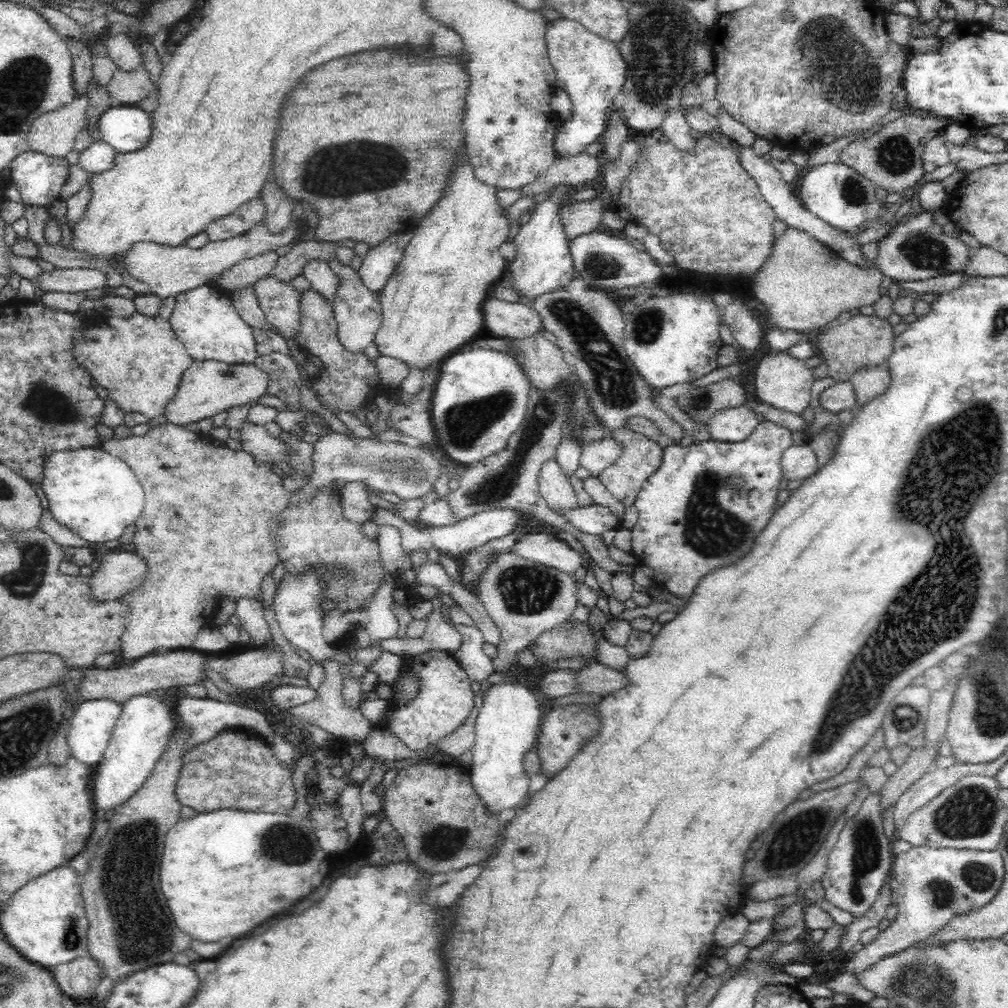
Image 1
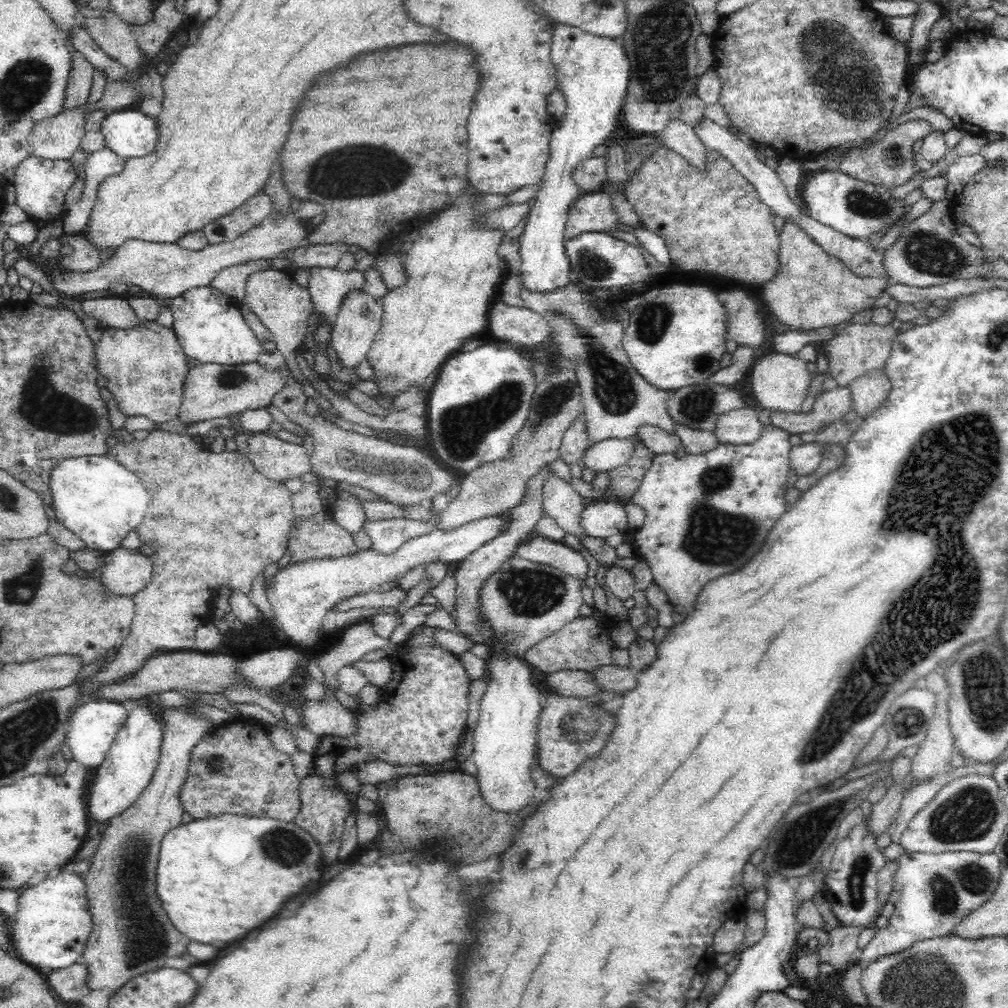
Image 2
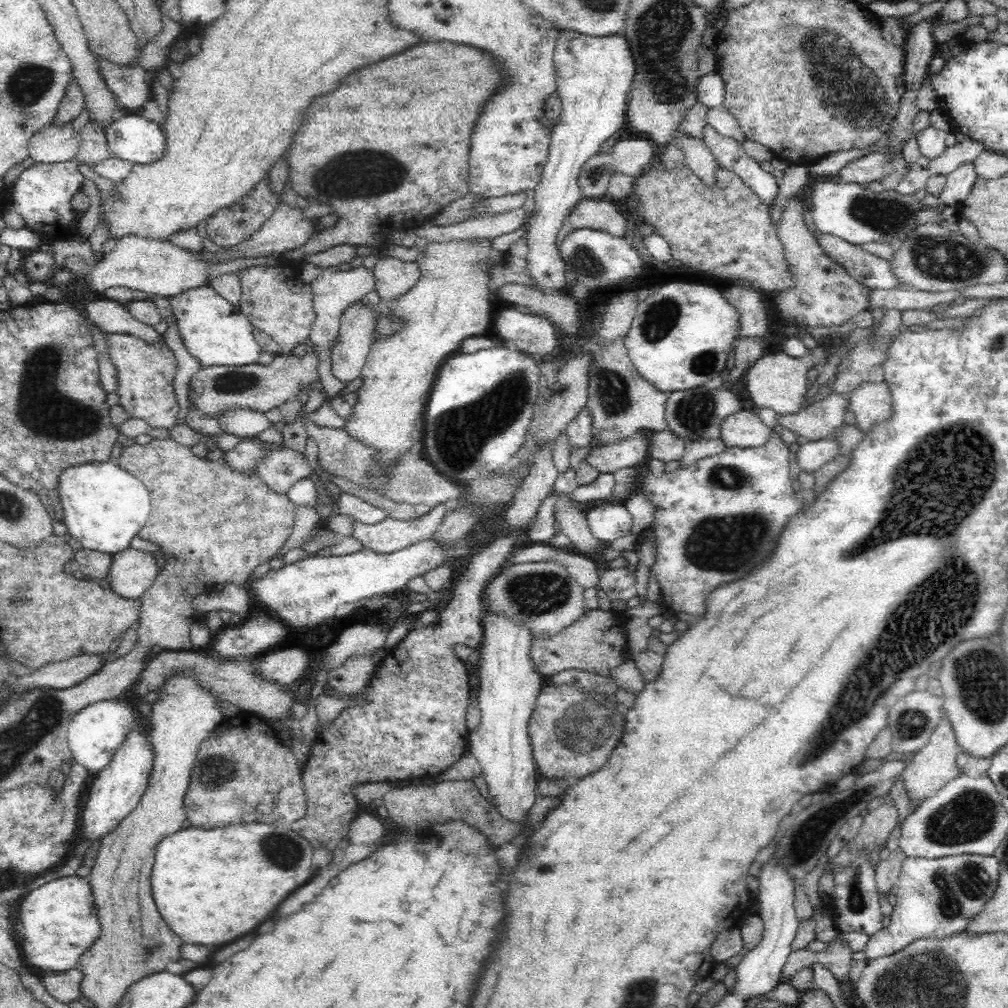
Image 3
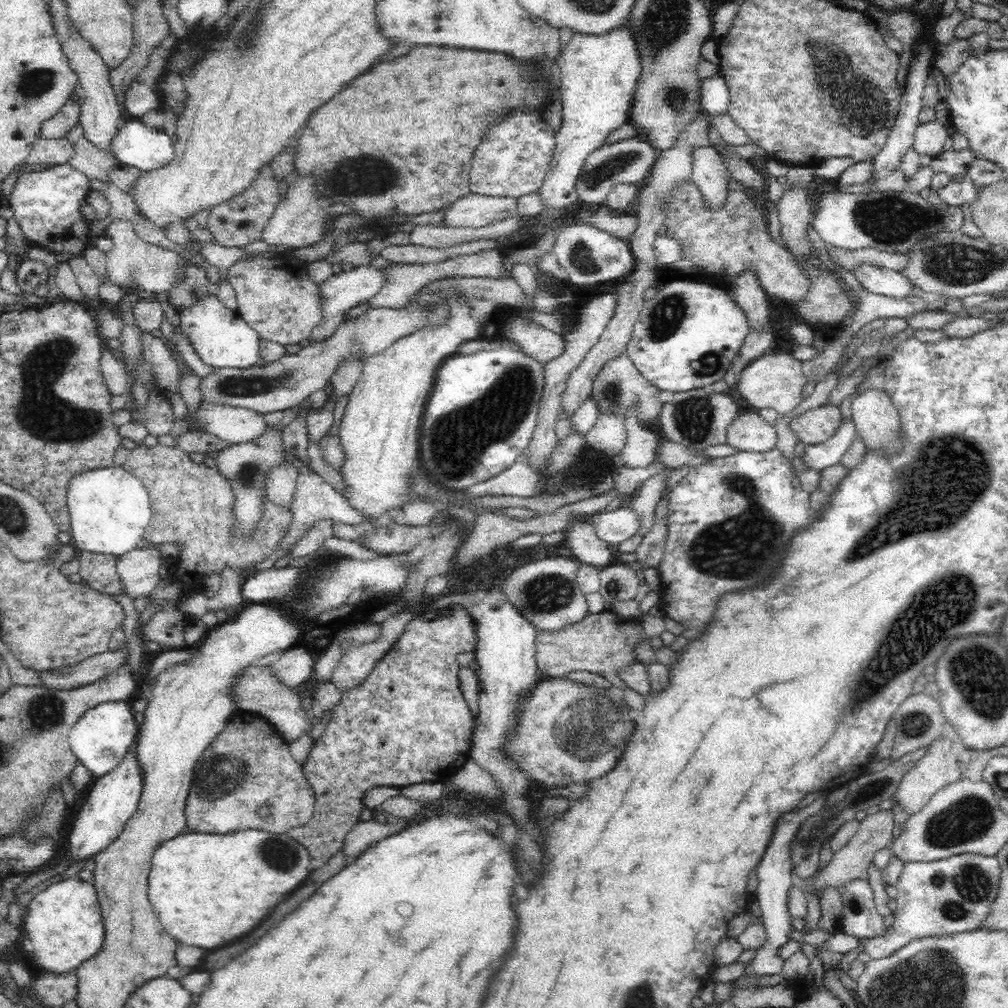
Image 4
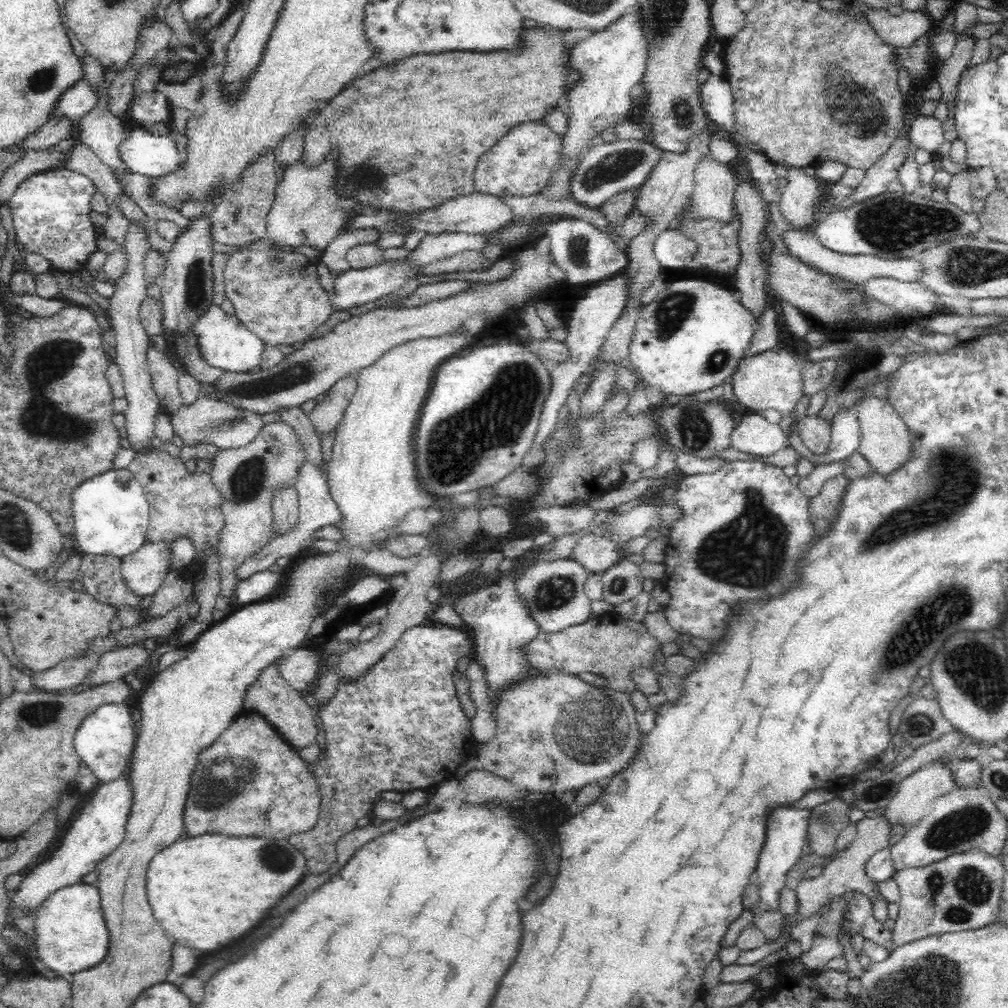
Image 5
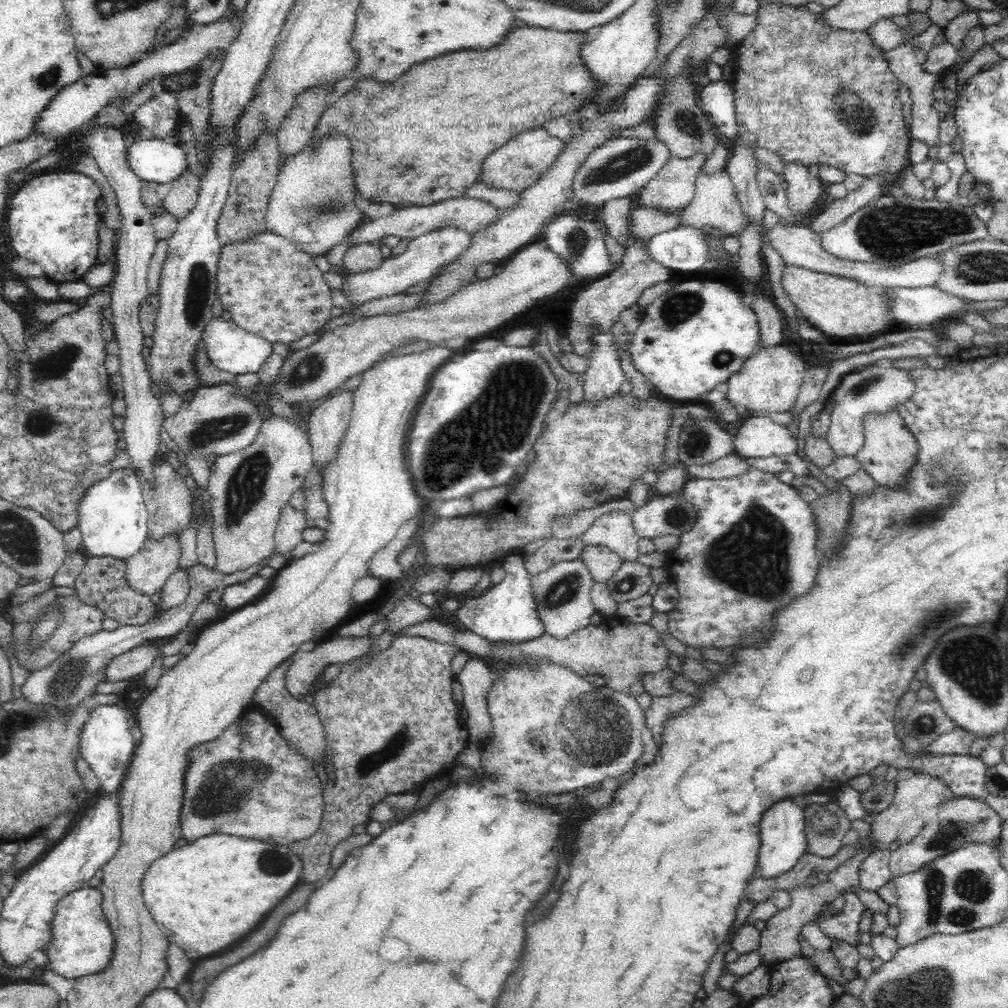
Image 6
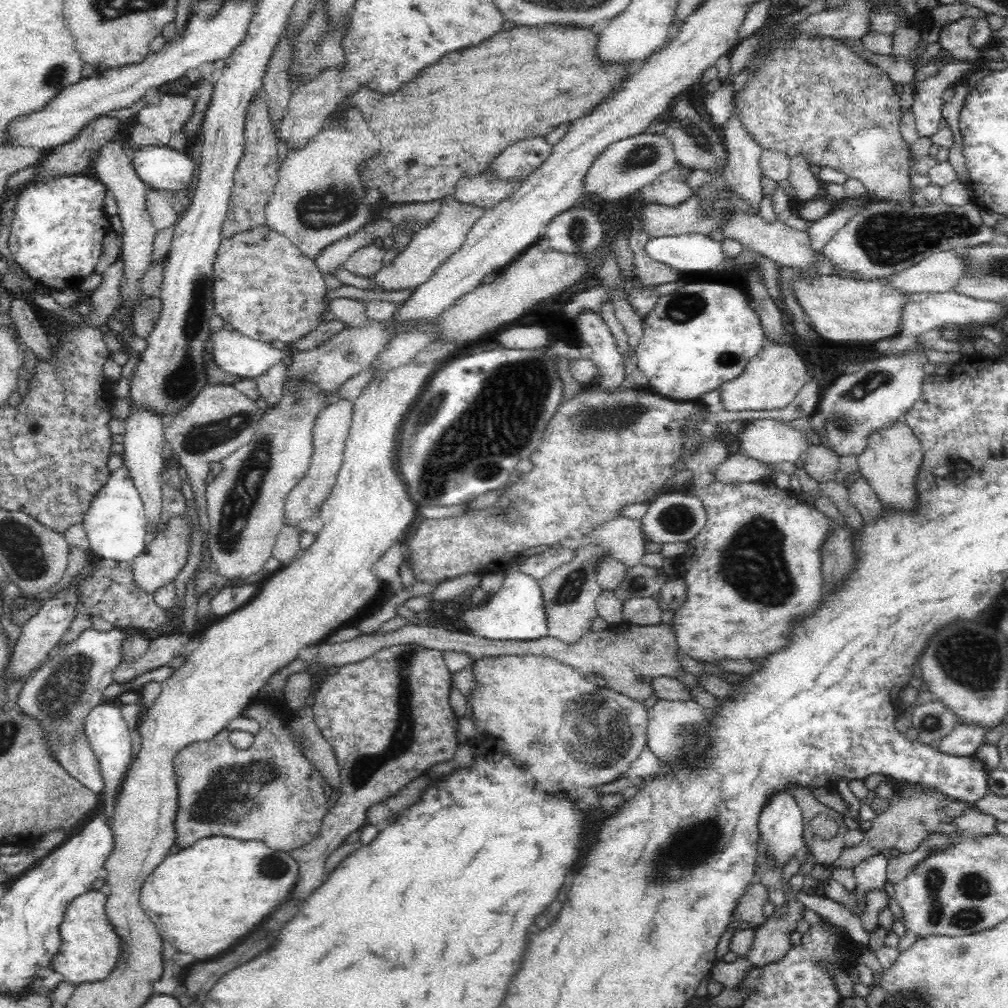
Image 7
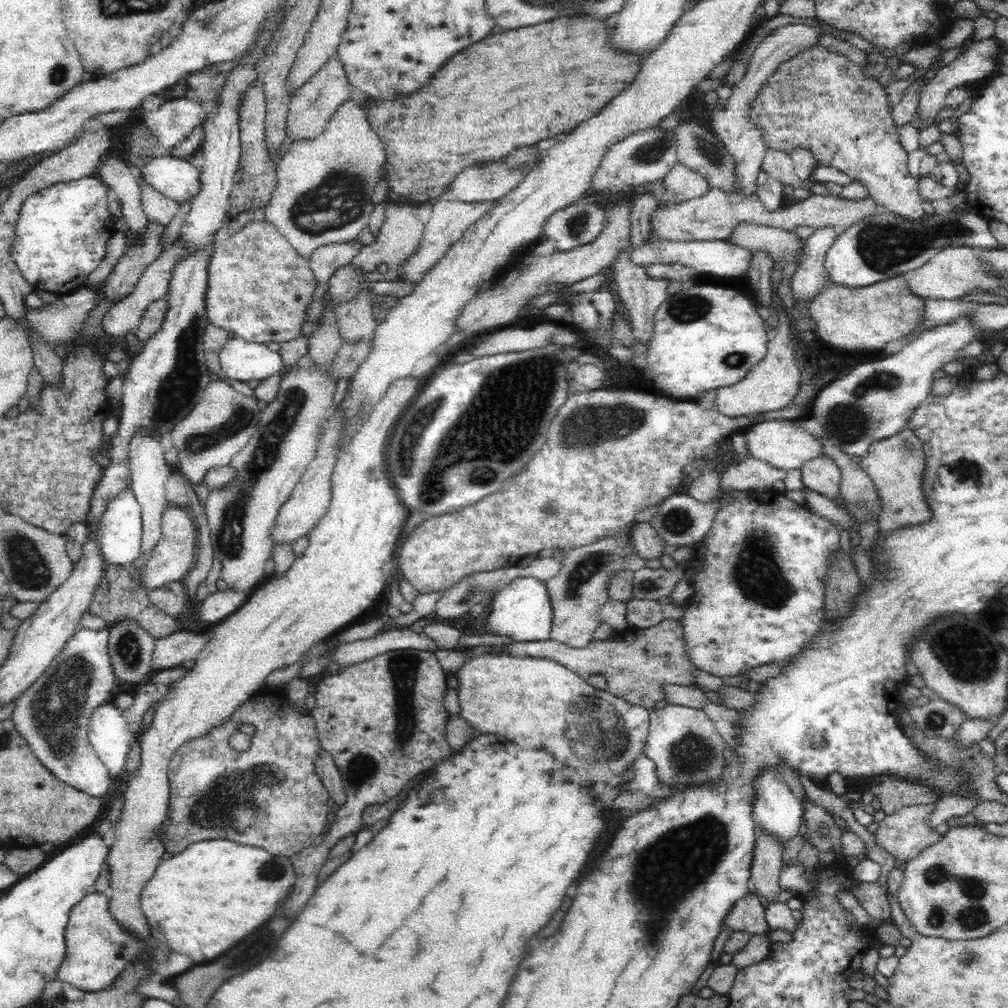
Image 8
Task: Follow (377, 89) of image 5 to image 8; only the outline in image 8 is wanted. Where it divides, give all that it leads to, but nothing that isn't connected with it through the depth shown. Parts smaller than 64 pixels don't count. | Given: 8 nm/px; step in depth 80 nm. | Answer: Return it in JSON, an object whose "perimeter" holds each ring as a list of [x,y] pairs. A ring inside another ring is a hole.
{"perimeter":[[[554,18],[552,22],[544,22],[538,26],[528,26],[528,28],[520,28],[518,30],[510,30],[504,33],[493,32],[489,37],[470,45],[458,54],[449,58],[448,64],[445,63],[434,74],[432,82],[428,86],[424,86],[422,90],[418,90],[416,94],[395,100],[378,99],[378,102],[366,102],[366,114],[372,128],[376,130],[376,134],[382,138],[384,148],[386,150],[386,158],[384,172],[386,172],[386,180],[390,184],[390,192],[398,198],[406,198],[406,200],[424,200],[435,199],[452,180],[462,170],[471,165],[483,165],[491,161],[502,161],[507,154],[515,151],[519,147],[529,146],[546,140],[547,138],[556,138],[564,133],[568,134],[573,127],[584,122],[585,119],[592,118],[599,110],[602,110],[617,94],[625,89],[636,78],[636,70],[638,66],[618,66],[618,54],[616,50],[612,50],[608,46],[608,34],[613,29],[607,26],[607,18]]]}

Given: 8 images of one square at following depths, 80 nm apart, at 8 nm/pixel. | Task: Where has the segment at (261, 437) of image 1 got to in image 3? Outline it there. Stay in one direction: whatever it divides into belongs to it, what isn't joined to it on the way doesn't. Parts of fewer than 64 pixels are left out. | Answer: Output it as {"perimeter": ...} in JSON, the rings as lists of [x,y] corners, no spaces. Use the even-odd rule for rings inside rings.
{"perimeter":[[[268,445],[255,464],[257,473],[270,489],[287,494],[288,488],[301,478],[308,478],[316,472],[316,466],[302,452],[296,452],[284,445]]]}

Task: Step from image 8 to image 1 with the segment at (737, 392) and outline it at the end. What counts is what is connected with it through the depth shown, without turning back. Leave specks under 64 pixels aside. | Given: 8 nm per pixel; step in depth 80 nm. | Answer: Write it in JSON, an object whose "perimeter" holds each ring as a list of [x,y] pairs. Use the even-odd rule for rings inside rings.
{"perimeter":[[[774,352],[766,355],[756,370],[756,396],[760,402],[764,402],[778,409],[784,409],[799,417],[811,399],[811,388],[814,384],[814,376],[810,368],[806,368],[805,360],[793,358],[787,352]]]}

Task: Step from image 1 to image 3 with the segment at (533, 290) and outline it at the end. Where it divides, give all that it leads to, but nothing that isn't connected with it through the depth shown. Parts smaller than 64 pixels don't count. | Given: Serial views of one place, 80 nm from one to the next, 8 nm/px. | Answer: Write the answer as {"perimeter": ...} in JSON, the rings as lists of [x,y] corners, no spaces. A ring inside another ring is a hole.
{"perimeter":[[[560,30],[556,35],[553,63],[557,72],[557,93],[562,101],[560,122],[551,132],[548,160],[534,188],[534,210],[525,222],[526,270],[536,288],[543,291],[564,289],[570,279],[560,255],[558,232],[565,218],[582,198],[577,176],[582,166],[599,152],[601,144],[612,138],[627,122],[627,92],[635,66],[622,33],[588,36],[574,30]]]}

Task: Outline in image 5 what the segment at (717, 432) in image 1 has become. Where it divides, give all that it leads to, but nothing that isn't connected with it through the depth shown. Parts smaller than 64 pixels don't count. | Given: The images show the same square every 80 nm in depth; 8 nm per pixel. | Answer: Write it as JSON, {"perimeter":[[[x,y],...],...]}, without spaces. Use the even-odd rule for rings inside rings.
{"perimeter":[[[760,412],[743,416],[731,436],[731,447],[746,454],[770,456],[790,446],[782,428],[768,422]]]}

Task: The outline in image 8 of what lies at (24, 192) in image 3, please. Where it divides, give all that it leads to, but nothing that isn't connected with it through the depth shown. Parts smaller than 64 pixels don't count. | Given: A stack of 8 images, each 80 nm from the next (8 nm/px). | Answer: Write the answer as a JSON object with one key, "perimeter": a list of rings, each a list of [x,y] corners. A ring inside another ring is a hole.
{"perimeter":[[[95,175],[56,183],[25,199],[17,218],[11,251],[18,271],[34,291],[52,292],[58,297],[69,295],[82,287],[86,276],[98,268],[106,254],[107,242],[116,232],[115,218],[109,211],[108,191]]]}

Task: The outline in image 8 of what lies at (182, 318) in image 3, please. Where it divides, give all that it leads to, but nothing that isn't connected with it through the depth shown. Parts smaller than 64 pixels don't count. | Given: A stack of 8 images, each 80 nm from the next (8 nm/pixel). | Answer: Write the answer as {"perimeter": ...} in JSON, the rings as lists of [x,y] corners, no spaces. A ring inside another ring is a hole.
{"perimeter":[[[236,336],[228,339],[219,356],[226,380],[250,385],[274,376],[283,368],[280,355],[265,344],[246,342]]]}

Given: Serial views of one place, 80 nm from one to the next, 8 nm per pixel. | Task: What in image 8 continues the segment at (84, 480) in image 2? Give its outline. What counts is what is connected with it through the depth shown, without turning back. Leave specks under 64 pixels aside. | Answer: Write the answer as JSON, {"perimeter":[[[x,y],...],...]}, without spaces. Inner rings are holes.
{"perimeter":[[[123,488],[114,496],[108,504],[100,519],[93,524],[93,534],[97,537],[97,544],[100,545],[103,559],[109,565],[128,566],[139,557],[141,536],[142,536],[142,517],[141,509],[134,497],[133,490]]]}

